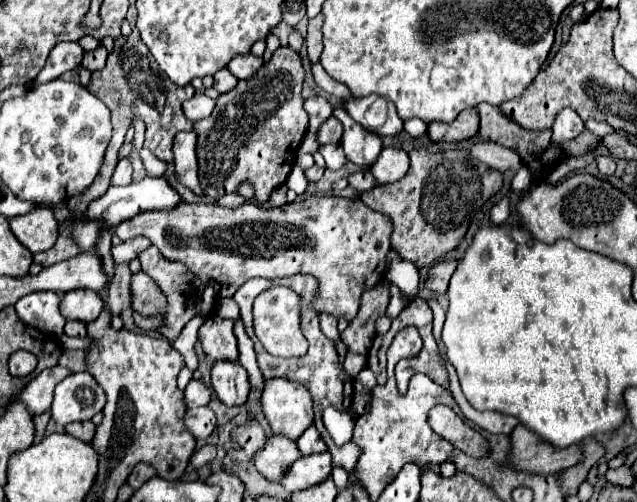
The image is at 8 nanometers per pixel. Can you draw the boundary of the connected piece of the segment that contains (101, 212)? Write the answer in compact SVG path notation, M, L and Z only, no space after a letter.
M144 177L142 181L124 185L124 187L110 185L108 191L100 199L94 199L88 205L88 223L70 223L66 233L76 241L76 245L82 251L92 251L96 247L96 239L100 237L100 231L104 231L104 227L114 229L122 221L132 219L132 215L138 215L144 211L154 211L154 209L172 209L172 207L178 207L180 203L182 203L180 193L174 187L170 187L170 183L164 177L158 177L158 179Z

